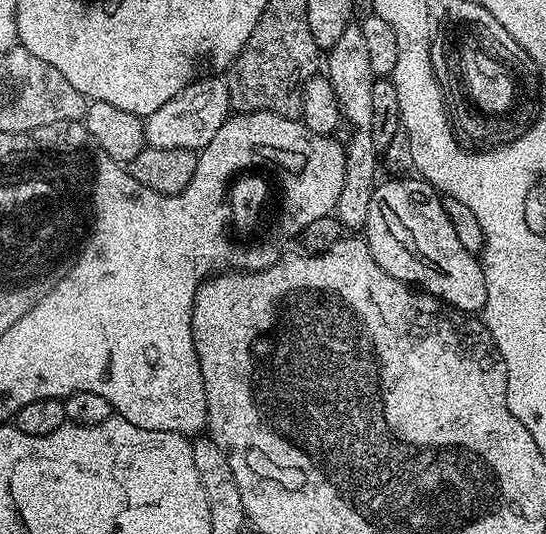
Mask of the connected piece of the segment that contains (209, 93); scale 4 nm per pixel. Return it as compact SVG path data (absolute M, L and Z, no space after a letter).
M208 75L185 87L169 103L157 107L153 115L145 118L143 126L147 136L147 145L153 147L181 147L201 151L211 140L219 136L221 127L232 112L229 99L229 87L219 75Z

